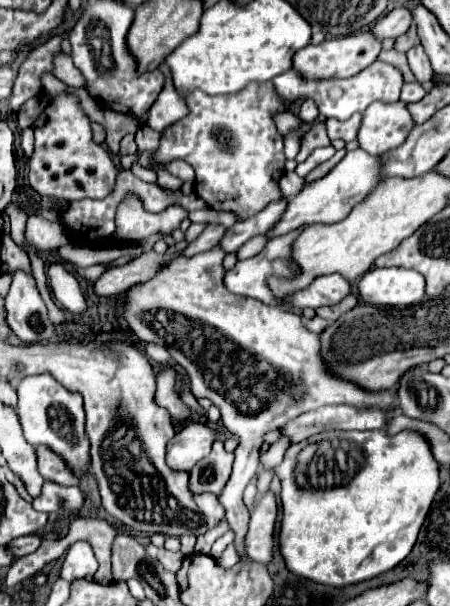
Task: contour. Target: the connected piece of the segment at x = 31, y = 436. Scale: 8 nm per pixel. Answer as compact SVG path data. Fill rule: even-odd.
M50 374L26 376L18 384L18 418L24 430L24 438L32 444L44 444L60 454L68 466L82 474L90 464L88 438L84 434L84 408L80 394L72 394L60 386L60 382Z

